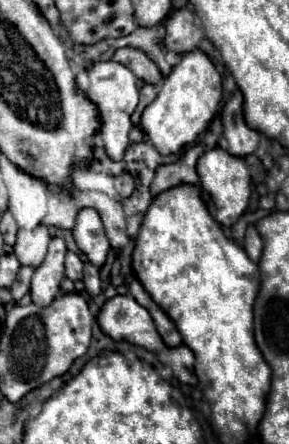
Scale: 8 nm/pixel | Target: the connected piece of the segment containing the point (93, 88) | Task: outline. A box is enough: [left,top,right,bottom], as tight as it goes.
[86,60,138,162]

